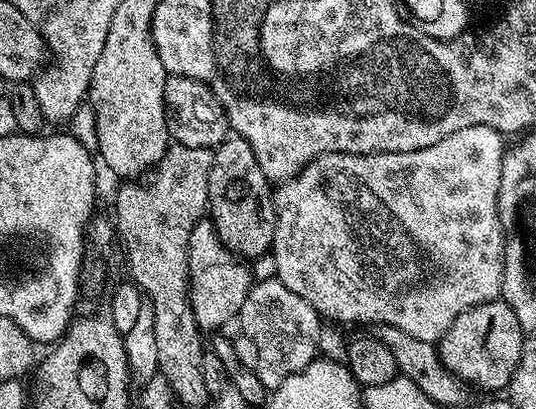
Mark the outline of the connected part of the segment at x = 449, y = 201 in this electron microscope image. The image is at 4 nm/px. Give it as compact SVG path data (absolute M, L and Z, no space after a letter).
M479 125L462 127L454 135L446 135L430 147L401 153L324 153L315 157L291 181L277 184L276 234L272 240L270 258L276 264L275 280L281 281L294 295L302 295L321 318L332 321L362 321L369 327L389 325L414 335L417 339L439 342L441 335L454 323L462 311L500 297L504 274L504 232L498 219L498 191L502 179L502 163L506 152L505 138L494 128Z

